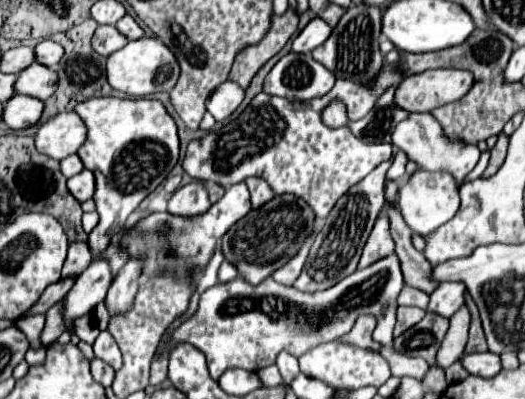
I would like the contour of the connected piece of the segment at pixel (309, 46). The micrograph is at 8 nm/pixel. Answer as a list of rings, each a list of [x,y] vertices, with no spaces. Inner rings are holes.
[[[314,18],[308,22],[308,26],[294,38],[292,42],[292,52],[312,52],[316,46],[324,44],[326,38],[330,36],[332,28],[322,20],[322,18]]]

